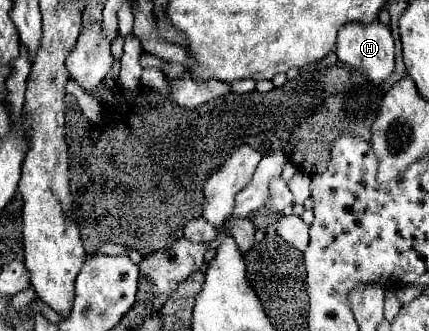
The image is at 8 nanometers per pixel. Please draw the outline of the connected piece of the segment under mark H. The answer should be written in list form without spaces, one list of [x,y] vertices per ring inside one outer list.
[[[375,19],[371,23],[343,25],[337,35],[337,57],[341,63],[365,71],[373,83],[377,83],[377,85],[383,83],[395,67],[395,45],[393,45],[391,29],[387,25],[383,25],[379,19]]]

